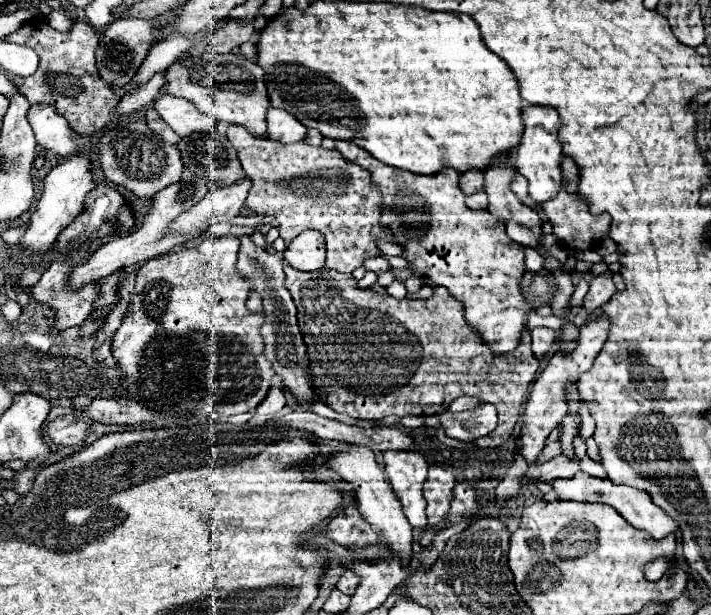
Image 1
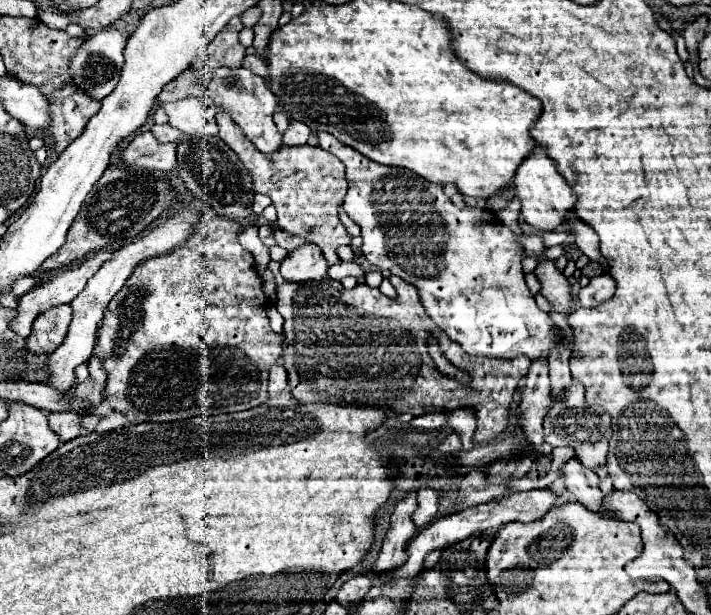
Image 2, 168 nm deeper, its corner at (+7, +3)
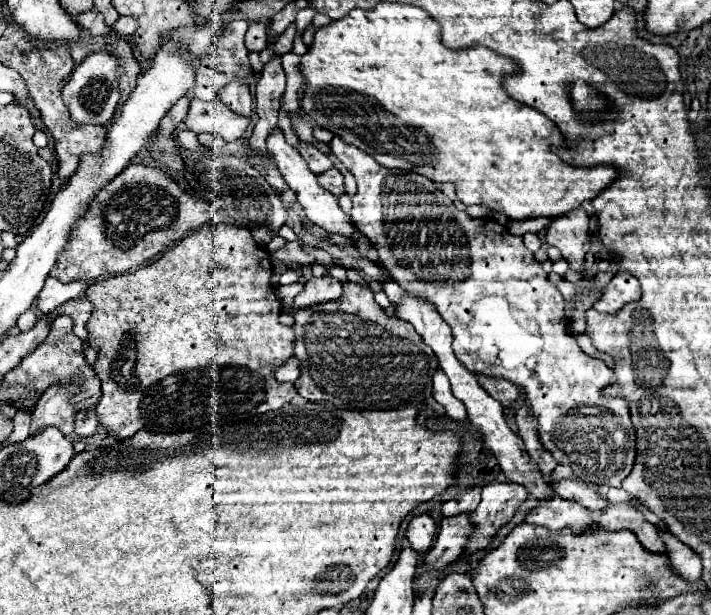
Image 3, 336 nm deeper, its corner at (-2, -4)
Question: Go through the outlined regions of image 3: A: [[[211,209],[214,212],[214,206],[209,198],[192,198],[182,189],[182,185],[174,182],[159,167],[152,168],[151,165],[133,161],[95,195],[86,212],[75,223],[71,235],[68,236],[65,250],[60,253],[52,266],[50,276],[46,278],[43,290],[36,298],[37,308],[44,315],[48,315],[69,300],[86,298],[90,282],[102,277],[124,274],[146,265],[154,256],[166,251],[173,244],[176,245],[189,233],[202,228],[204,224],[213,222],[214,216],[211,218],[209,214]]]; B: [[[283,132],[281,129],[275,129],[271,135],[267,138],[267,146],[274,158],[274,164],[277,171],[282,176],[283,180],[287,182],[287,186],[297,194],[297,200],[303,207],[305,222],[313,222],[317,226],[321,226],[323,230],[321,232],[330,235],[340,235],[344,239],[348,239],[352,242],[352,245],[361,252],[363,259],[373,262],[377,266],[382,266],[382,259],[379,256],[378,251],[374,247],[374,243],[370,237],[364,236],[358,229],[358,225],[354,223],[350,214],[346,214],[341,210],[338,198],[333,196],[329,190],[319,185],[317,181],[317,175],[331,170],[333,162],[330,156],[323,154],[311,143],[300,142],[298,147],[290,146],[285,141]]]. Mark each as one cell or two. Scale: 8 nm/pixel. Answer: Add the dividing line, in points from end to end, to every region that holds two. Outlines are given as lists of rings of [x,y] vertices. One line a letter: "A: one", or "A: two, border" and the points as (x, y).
A: two, border (50, 276), (56, 277), (63, 282), (79, 279), (85, 279), (89, 282)
B: two, border (298, 147), (297, 149), (307, 166), (316, 175)

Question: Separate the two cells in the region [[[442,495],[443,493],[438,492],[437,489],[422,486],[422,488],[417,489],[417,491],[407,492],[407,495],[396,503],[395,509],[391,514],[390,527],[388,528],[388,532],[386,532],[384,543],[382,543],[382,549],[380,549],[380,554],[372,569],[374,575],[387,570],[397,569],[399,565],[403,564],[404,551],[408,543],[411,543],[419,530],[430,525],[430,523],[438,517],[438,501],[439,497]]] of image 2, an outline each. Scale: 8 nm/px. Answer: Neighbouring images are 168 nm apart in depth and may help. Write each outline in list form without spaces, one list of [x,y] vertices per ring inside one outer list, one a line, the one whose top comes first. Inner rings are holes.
[[[422,486],[422,488],[417,489],[418,492],[418,508],[413,514],[413,521],[418,530],[424,529],[427,525],[430,525],[435,518],[437,518],[437,513],[439,510],[439,497],[443,493],[438,492],[437,489]]]
[[[409,491],[402,500],[396,503],[391,514],[390,527],[386,532],[382,549],[372,569],[374,575],[397,569],[404,562],[404,551],[418,533],[418,527],[413,521],[413,514],[418,508],[418,492]]]

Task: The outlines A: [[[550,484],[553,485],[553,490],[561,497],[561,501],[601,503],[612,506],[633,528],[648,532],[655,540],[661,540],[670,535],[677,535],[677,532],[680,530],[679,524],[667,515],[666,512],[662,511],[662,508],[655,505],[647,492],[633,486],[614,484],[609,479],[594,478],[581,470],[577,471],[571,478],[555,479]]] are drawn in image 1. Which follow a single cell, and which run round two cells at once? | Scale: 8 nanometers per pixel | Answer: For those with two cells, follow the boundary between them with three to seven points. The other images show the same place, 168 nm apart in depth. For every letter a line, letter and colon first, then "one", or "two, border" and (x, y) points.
A: one

